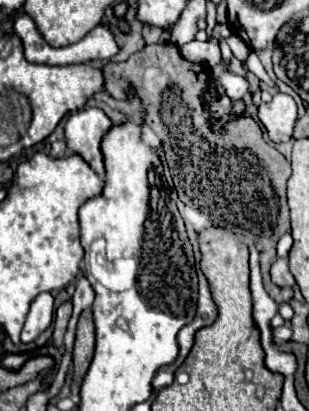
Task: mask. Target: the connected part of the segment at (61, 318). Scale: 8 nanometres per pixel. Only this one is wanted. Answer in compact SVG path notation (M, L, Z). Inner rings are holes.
M63 303L57 307L55 311L55 321L53 321L53 343L55 347L63 347L63 335L65 335L65 327L67 327L67 321L71 317L71 303Z

